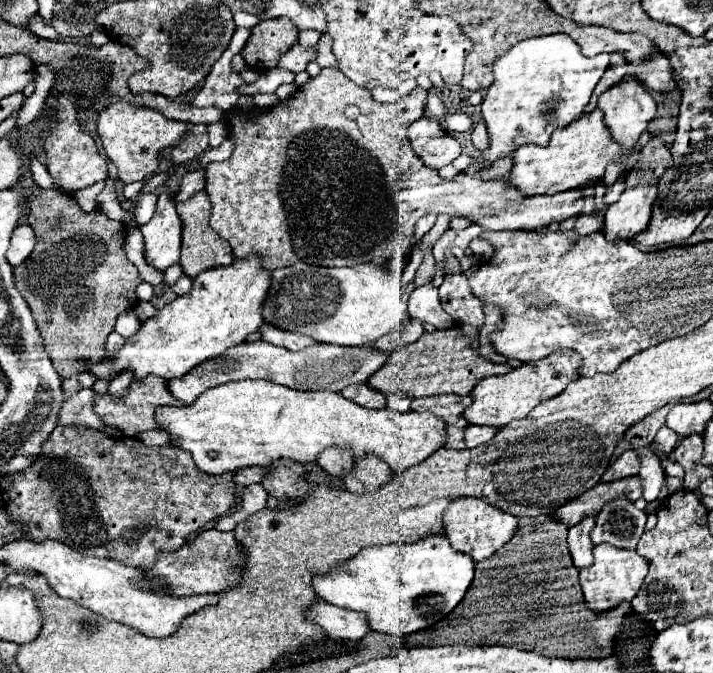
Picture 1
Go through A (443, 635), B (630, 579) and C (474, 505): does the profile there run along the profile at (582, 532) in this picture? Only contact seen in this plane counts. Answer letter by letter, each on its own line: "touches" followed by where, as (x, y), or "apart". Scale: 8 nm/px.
A: touches (569, 552)
B: touches (591, 562)
C: apart

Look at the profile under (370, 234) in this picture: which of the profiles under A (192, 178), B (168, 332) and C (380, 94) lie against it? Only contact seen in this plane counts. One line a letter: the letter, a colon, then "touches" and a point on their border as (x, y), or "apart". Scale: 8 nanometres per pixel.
A: touches (204, 179)
B: touches (258, 258)
C: touches (380, 101)

